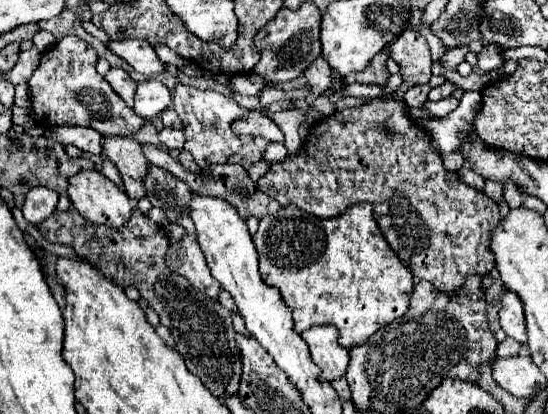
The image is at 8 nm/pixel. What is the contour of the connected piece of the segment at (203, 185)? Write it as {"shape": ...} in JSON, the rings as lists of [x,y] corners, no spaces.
{"shape":[[[143,144],[143,152],[147,156],[147,160],[153,164],[153,166],[159,166],[159,168],[165,168],[169,170],[173,176],[177,176],[179,180],[183,180],[193,192],[197,192],[199,196],[215,196],[215,198],[221,198],[225,202],[229,202],[231,206],[237,208],[239,216],[243,220],[249,220],[251,216],[255,218],[263,218],[267,214],[277,214],[281,204],[277,200],[273,200],[271,196],[263,194],[263,190],[257,186],[257,182],[251,180],[251,176],[247,174],[247,170],[239,164],[215,164],[215,166],[209,166],[207,170],[201,170],[197,174],[185,170],[181,166],[179,160],[175,160],[171,154],[167,154],[167,150],[163,150],[161,146],[153,146],[153,144]]]}

